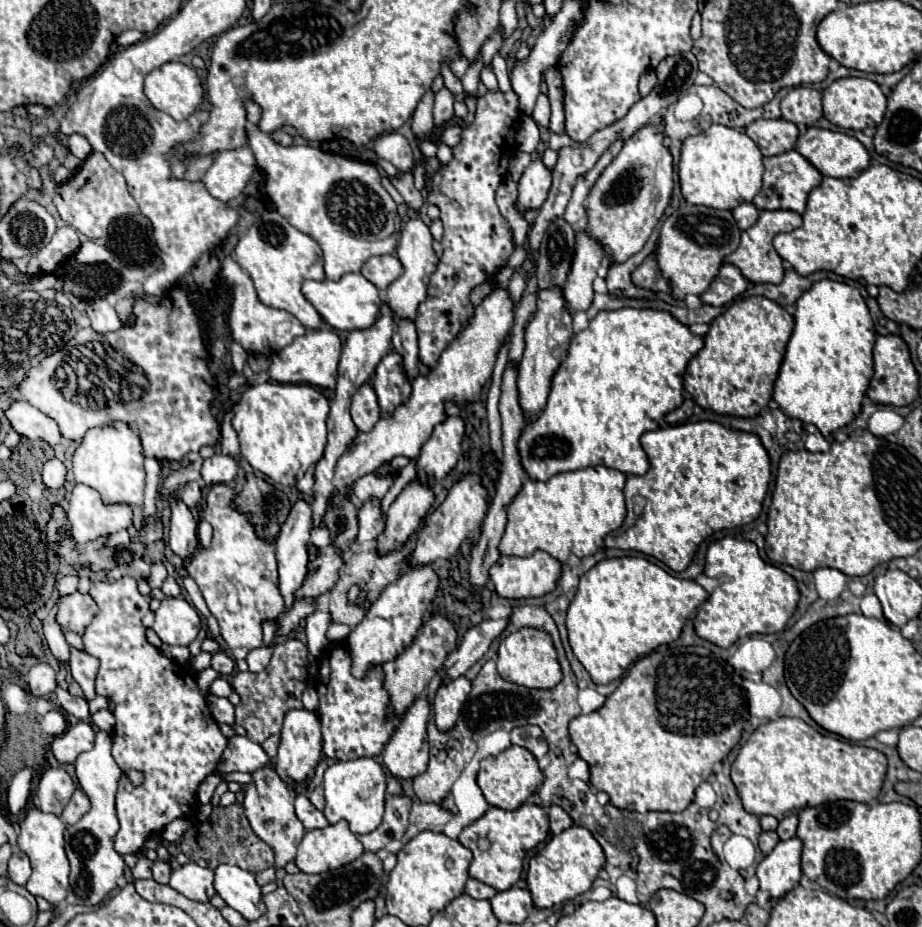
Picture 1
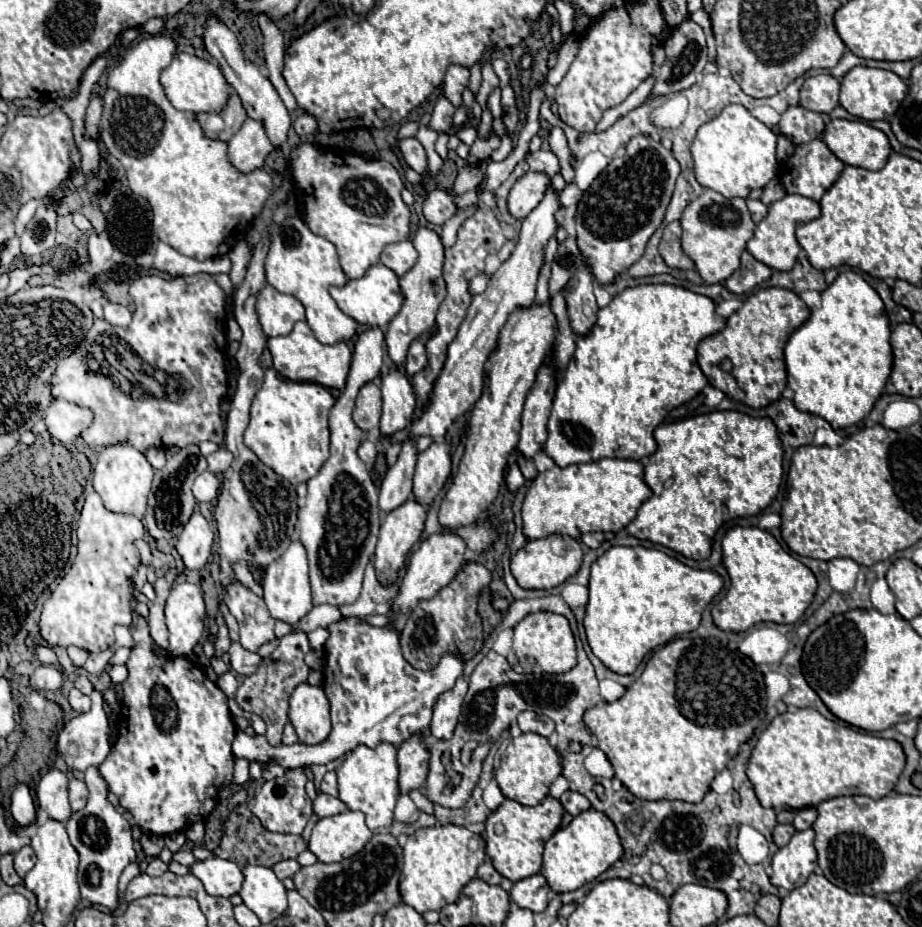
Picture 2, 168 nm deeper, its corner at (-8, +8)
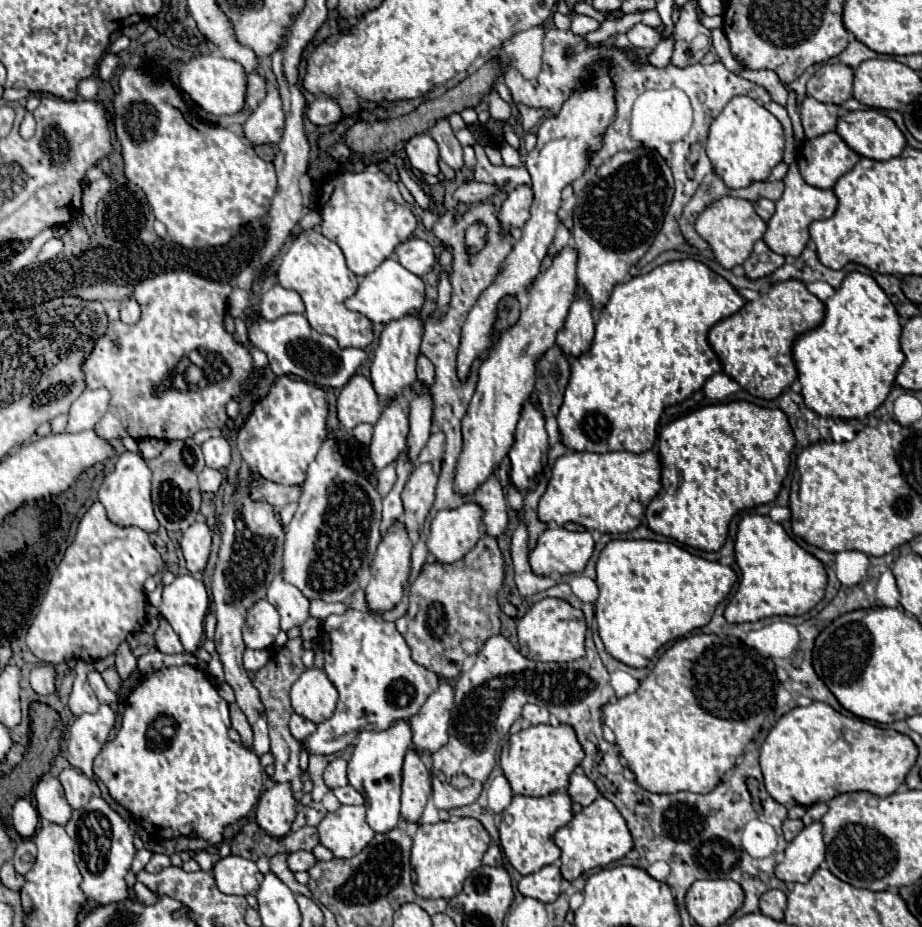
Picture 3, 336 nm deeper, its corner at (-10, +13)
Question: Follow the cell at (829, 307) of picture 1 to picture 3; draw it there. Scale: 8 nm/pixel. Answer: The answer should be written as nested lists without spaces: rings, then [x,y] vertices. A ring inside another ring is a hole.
[[[850,273],[834,297],[826,301],[822,325],[800,335],[794,343],[794,361],[806,405],[820,417],[832,419],[864,419],[878,409],[904,363],[900,331],[900,317],[874,277]]]

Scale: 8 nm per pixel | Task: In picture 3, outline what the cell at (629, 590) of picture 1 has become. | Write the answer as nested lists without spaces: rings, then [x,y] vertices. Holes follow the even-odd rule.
[[[648,539],[610,541],[598,557],[596,573],[598,573],[596,583],[600,589],[600,595],[594,605],[598,633],[602,637],[606,651],[614,659],[630,667],[646,667],[648,661],[656,655],[656,651],[664,643],[684,637],[686,633],[708,625],[716,605],[730,593],[736,581],[736,573],[728,565],[722,565],[718,561],[706,561],[668,541],[648,541]]]

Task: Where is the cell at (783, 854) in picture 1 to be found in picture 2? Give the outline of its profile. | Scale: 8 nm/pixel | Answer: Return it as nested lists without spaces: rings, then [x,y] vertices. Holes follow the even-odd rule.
[[[814,830],[796,832],[790,842],[780,848],[772,858],[770,882],[778,888],[794,890],[806,882],[806,878],[816,870],[816,850],[814,850]]]

